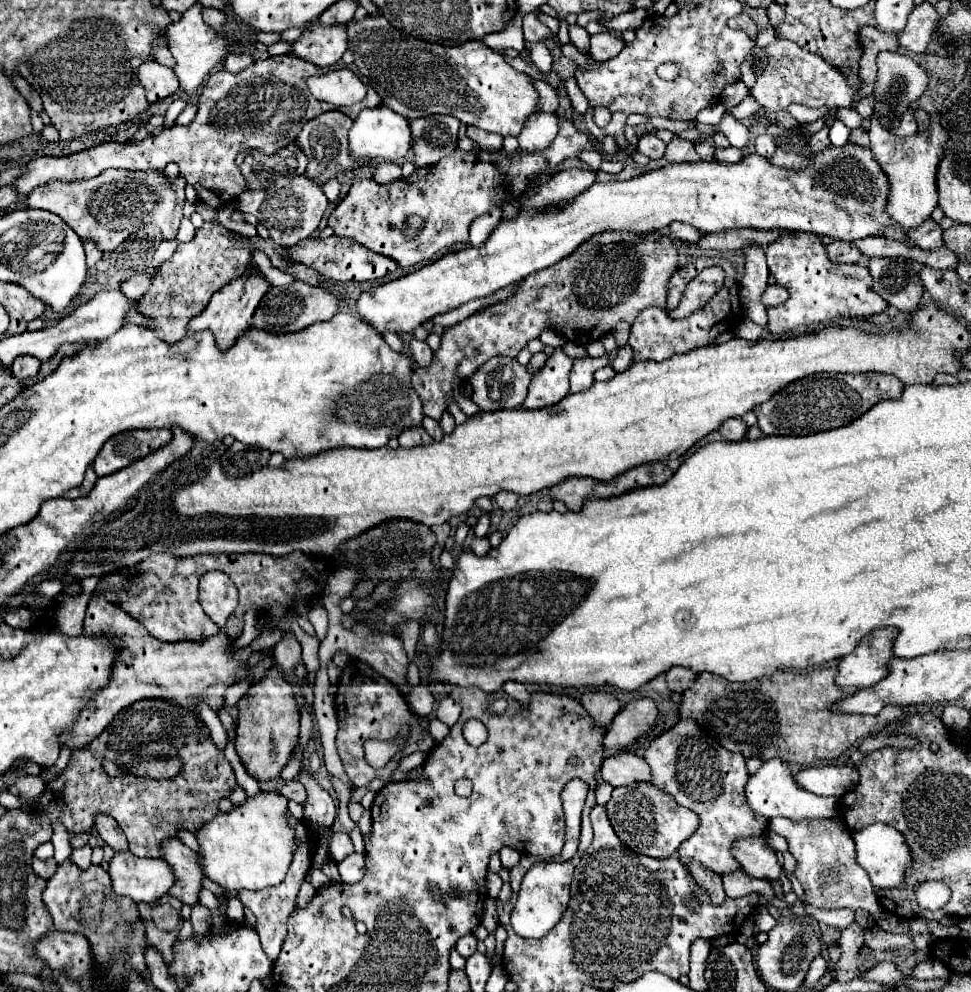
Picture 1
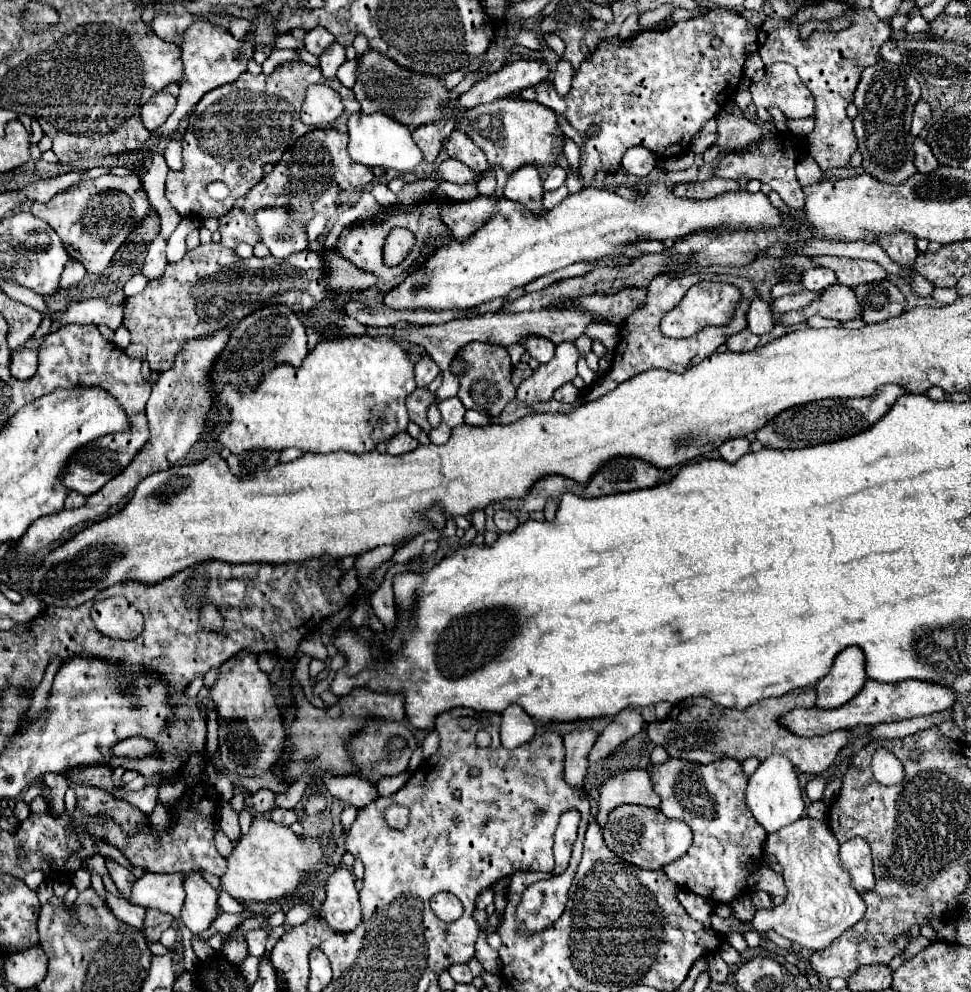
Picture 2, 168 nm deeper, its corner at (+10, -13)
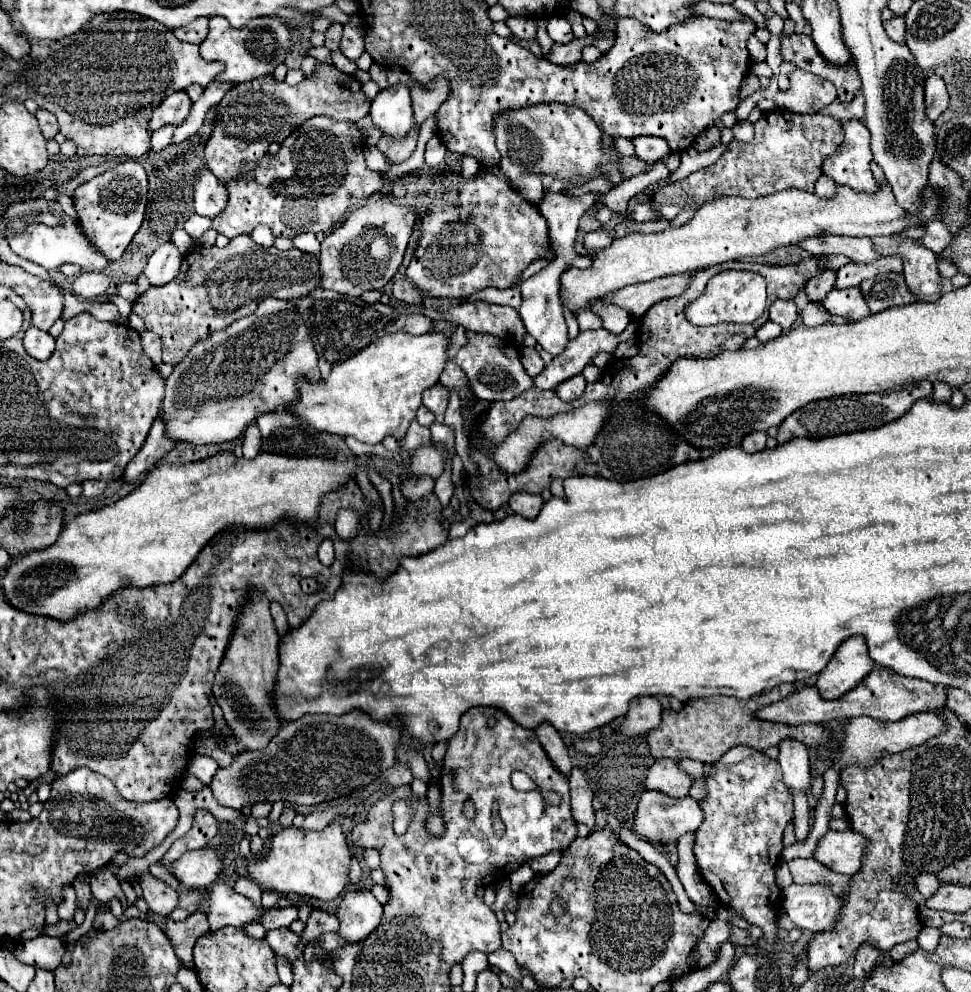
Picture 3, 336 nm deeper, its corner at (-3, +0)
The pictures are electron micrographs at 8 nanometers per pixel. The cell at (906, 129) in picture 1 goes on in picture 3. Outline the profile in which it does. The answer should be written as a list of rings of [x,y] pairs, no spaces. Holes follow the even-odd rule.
[[[928,75],[926,79],[926,117],[936,121],[948,109],[948,91],[938,75]]]

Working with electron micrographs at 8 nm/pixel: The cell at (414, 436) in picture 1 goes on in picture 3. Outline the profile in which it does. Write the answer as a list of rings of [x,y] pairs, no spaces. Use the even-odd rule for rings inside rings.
[[[414,419],[414,421],[410,423],[404,439],[402,439],[402,449],[408,451],[408,453],[412,453],[414,449],[418,449],[420,445],[424,445],[424,443],[428,443],[428,441],[430,441],[430,429],[418,425],[418,421]]]

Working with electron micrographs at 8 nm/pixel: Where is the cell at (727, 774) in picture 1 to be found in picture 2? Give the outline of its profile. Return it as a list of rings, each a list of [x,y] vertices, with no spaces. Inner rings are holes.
[[[721,758],[711,764],[667,760],[647,770],[655,792],[661,796],[661,812],[669,818],[683,820],[693,830],[691,848],[679,860],[663,868],[669,880],[721,904],[729,904],[747,892],[747,876],[763,864],[763,842],[767,840],[767,832],[747,810],[747,776],[741,770],[741,762],[733,762],[733,758]]]

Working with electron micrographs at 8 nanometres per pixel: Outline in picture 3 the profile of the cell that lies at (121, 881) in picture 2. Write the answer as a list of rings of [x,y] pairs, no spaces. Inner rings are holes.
[[[150,871],[138,875],[138,881],[140,881],[142,893],[144,893],[144,899],[146,899],[150,911],[156,911],[156,913],[168,917],[176,909],[178,893],[172,887],[168,887],[164,881],[156,879]]]

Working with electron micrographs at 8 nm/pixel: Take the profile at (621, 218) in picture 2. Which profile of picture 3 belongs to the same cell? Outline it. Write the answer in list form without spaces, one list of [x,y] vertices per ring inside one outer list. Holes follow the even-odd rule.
[[[484,173],[462,185],[458,201],[442,201],[434,199],[422,213],[422,235],[418,239],[418,247],[412,263],[406,269],[406,279],[412,281],[424,295],[428,297],[468,297],[480,289],[496,287],[508,289],[514,285],[514,279],[542,253],[550,251],[550,231],[548,221],[540,213],[536,205],[520,197],[516,191],[496,191],[496,179],[492,173]]]

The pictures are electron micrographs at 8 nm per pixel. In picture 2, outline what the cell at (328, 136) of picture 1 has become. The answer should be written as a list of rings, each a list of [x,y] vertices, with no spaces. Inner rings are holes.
[[[311,130],[301,136],[275,164],[271,174],[265,174],[263,180],[245,196],[235,202],[235,206],[219,220],[221,244],[227,248],[235,248],[241,242],[257,244],[259,228],[251,214],[261,208],[283,206],[289,210],[299,210],[303,218],[309,218],[317,212],[323,212],[327,206],[339,206],[339,192],[363,190],[373,182],[373,172],[367,166],[355,164],[347,154],[349,136],[339,130]]]

